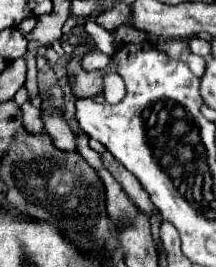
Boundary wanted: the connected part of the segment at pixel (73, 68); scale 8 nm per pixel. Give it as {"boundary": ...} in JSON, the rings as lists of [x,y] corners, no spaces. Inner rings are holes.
{"boundary":[[[74,57],[68,63],[68,75],[72,75],[72,91],[74,91],[74,95],[76,97],[92,97],[92,95],[102,93],[102,79],[104,77],[98,71],[86,73],[80,67],[80,61],[82,61],[82,57]]]}

